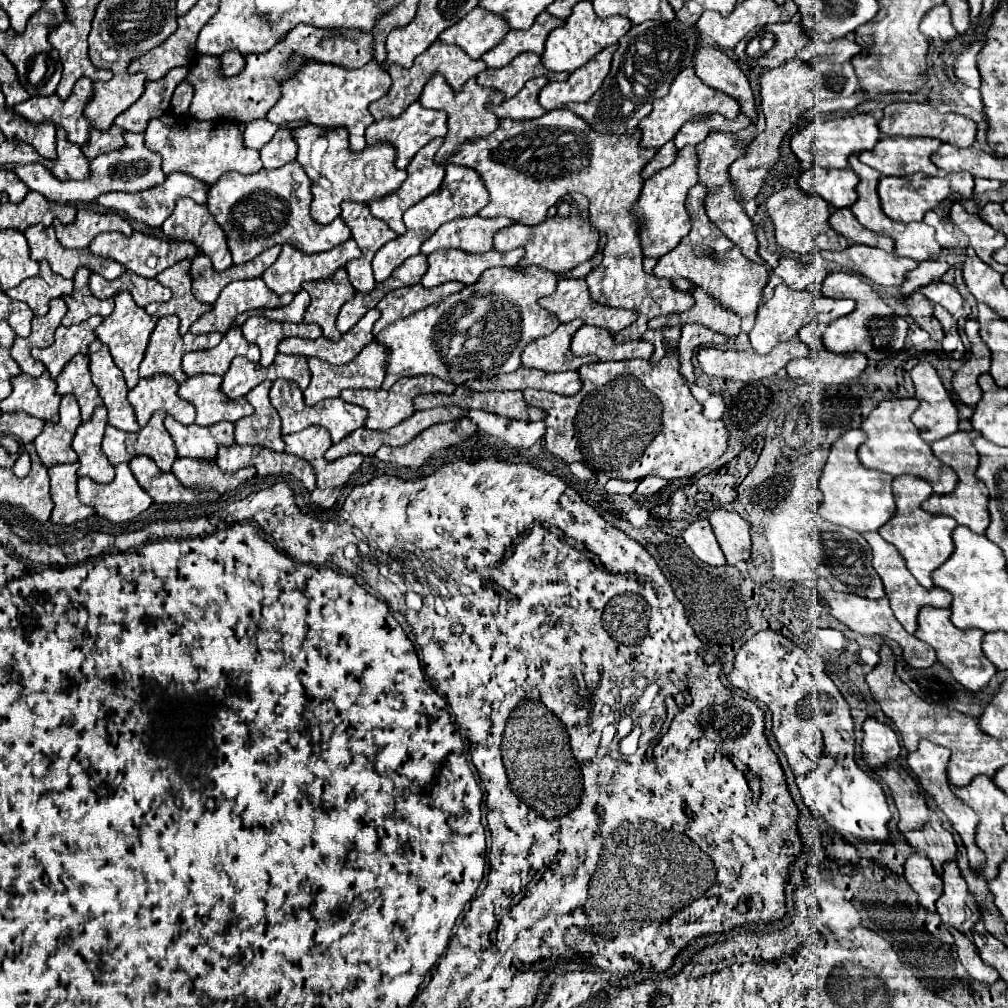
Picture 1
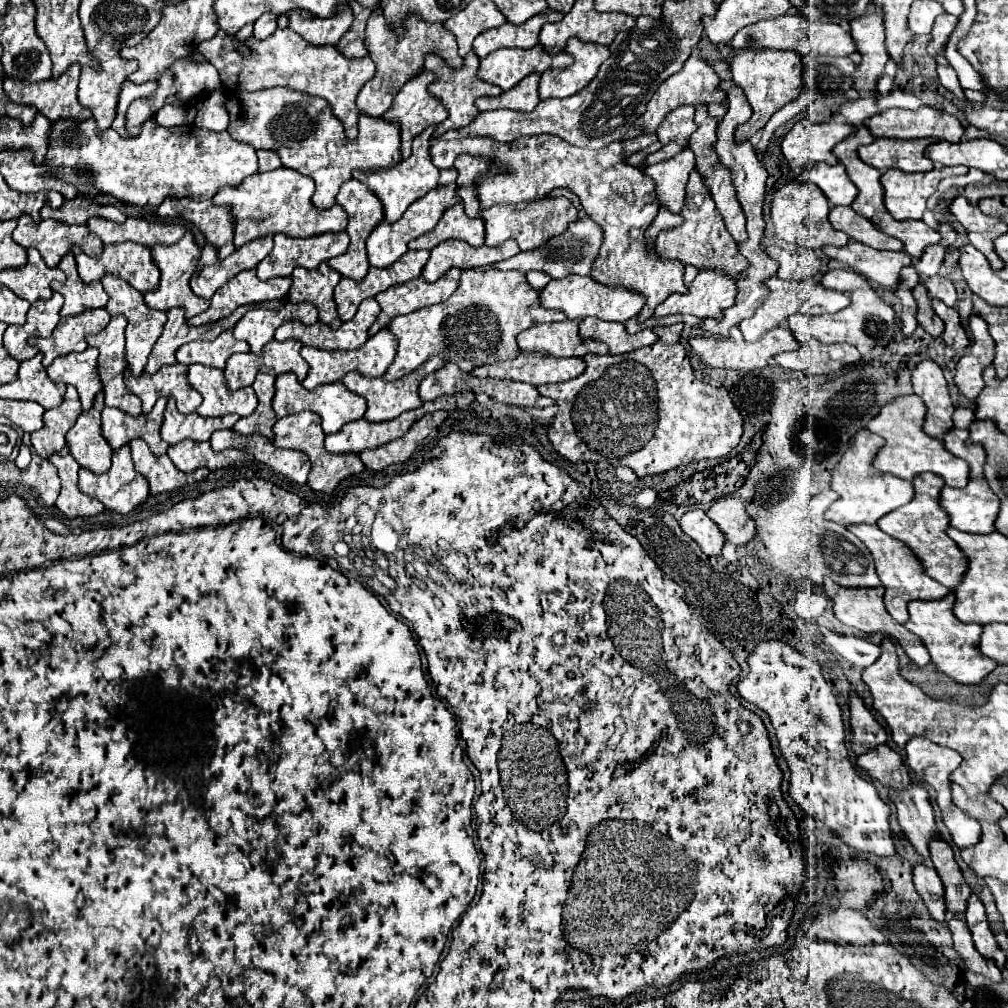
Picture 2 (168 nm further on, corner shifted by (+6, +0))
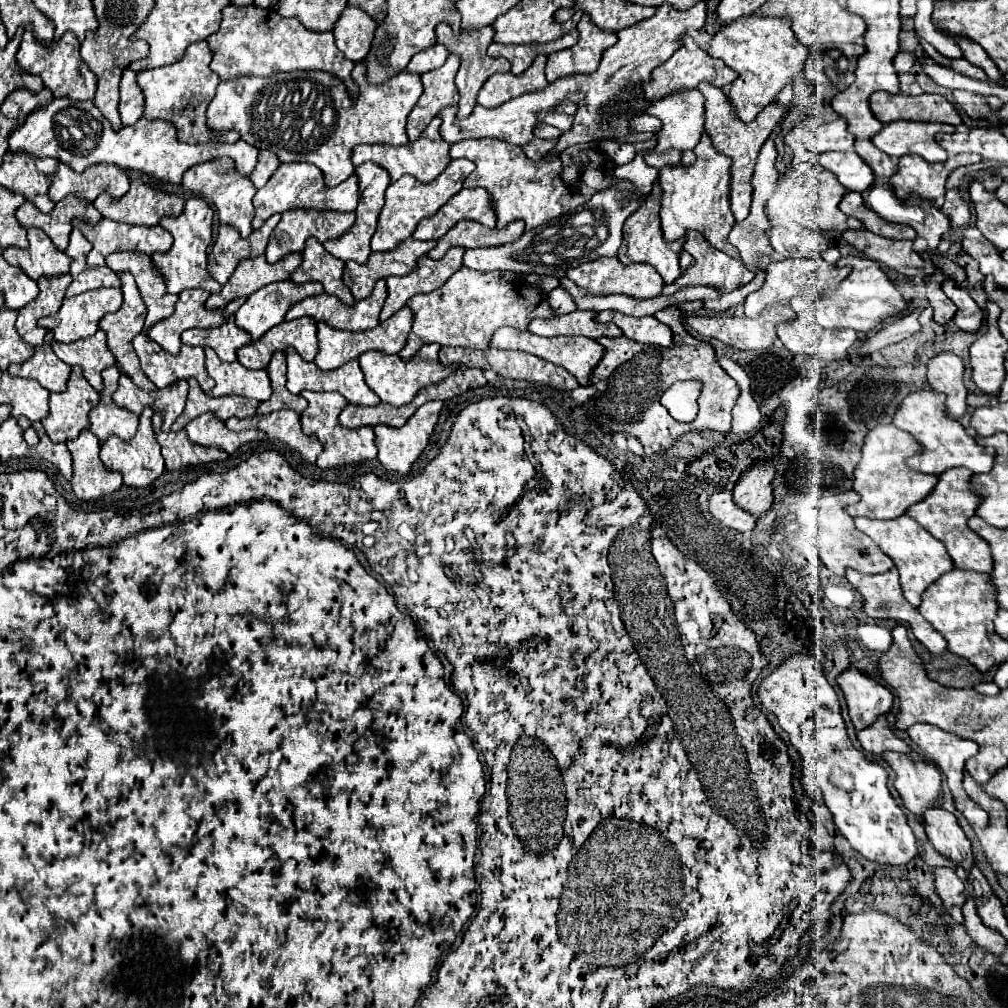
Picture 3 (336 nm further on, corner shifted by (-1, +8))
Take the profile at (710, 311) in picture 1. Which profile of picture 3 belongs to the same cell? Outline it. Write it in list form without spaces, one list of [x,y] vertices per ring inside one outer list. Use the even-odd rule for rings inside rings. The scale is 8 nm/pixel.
[[[689,231],[685,235],[683,247],[693,255],[695,265],[685,269],[683,275],[675,281],[675,285],[681,289],[705,285],[729,293],[755,277],[755,273],[749,271],[741,259],[727,257],[719,249],[713,249],[713,245],[709,245],[709,241],[701,237],[701,233]]]

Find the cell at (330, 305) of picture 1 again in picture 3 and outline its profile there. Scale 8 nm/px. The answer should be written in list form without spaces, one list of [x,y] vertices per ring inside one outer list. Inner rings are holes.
[[[311,237],[303,251],[303,263],[297,267],[291,281],[295,285],[317,281],[323,285],[325,293],[335,295],[341,303],[351,307],[355,303],[355,299],[349,293],[349,289],[343,285],[343,279],[341,279],[343,265],[345,265],[343,261],[335,259],[331,253],[327,253],[323,249],[323,245],[317,239]]]

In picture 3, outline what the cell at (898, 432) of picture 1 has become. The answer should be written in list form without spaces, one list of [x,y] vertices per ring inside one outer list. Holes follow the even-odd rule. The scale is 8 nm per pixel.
[[[915,391],[901,401],[899,409],[893,415],[893,425],[911,433],[913,439],[921,445],[921,453],[907,457],[907,465],[921,473],[939,475],[951,467],[965,467],[973,473],[989,473],[993,465],[993,449],[979,447],[971,435],[965,433],[959,421],[945,417],[945,395],[937,391]]]

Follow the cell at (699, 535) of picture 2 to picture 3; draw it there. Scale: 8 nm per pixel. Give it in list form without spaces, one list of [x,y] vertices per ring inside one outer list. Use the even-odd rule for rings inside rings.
[[[719,491],[709,497],[709,513],[723,527],[729,527],[729,529],[735,529],[741,533],[751,531],[755,527],[755,517],[737,509],[731,501],[729,491]]]

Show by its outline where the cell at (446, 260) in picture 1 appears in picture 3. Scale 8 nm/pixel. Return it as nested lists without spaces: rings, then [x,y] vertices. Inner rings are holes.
[[[459,221],[455,227],[451,227],[439,241],[437,247],[427,253],[427,257],[439,261],[451,247],[463,247],[463,249],[473,249],[473,247],[499,247],[505,243],[513,243],[521,239],[525,231],[523,221],[513,221],[505,229],[485,229],[477,221]]]

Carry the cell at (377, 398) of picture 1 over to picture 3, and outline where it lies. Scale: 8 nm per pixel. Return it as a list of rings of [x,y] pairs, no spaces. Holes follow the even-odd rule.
[[[437,343],[425,345],[409,361],[403,361],[399,355],[385,355],[385,353],[369,351],[369,353],[363,353],[359,357],[359,365],[361,365],[363,373],[365,373],[367,385],[375,391],[375,395],[381,399],[381,403],[389,403],[393,407],[401,407],[401,405],[407,405],[409,401],[413,401],[413,397],[419,393],[419,389],[441,383],[453,371],[453,367],[445,369],[437,361],[439,349],[441,349],[441,345],[437,345]]]

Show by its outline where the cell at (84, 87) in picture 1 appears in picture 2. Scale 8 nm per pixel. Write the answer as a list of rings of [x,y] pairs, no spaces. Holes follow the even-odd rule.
[[[70,65],[70,69],[62,73],[62,77],[34,85],[30,85],[28,81],[18,81],[16,77],[6,77],[4,91],[12,101],[34,105],[50,121],[56,121],[58,117],[88,119],[92,115],[90,109],[82,107],[76,97],[78,79],[80,65]]]

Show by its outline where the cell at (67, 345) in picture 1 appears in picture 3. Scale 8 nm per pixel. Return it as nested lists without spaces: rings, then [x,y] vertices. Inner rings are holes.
[[[97,289],[65,299],[61,311],[53,317],[43,317],[39,327],[53,331],[55,341],[73,343],[91,337],[99,327],[99,319],[121,307],[121,289]]]

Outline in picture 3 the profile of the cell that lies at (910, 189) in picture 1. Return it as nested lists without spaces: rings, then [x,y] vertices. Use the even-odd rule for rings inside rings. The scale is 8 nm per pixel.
[[[903,155],[899,159],[899,171],[891,177],[891,185],[899,199],[917,195],[925,201],[935,201],[945,195],[945,181],[949,173],[959,165],[979,163],[977,155],[957,155],[945,163],[927,163],[917,155]]]

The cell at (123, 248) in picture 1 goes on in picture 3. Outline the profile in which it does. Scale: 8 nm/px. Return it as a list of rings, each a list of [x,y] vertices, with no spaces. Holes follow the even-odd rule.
[[[133,181],[125,197],[113,199],[103,193],[93,201],[93,205],[103,217],[113,221],[131,225],[157,225],[163,217],[179,217],[185,201],[181,197],[171,197],[163,191],[157,191],[141,181]]]

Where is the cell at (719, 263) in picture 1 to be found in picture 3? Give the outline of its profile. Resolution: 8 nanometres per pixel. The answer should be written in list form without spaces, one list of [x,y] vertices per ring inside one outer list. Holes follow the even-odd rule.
[[[707,133],[701,135],[699,145],[695,147],[697,161],[693,167],[665,167],[659,173],[659,183],[663,187],[663,207],[661,207],[661,227],[665,241],[677,241],[685,237],[689,229],[699,231],[715,249],[727,253],[729,257],[739,257],[737,247],[733,247],[727,241],[727,235],[731,233],[735,219],[729,209],[729,157],[717,153],[711,145],[711,139]]]

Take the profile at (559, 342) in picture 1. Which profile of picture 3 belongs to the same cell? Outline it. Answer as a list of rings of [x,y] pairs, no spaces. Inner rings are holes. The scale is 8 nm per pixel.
[[[573,311],[567,315],[557,315],[553,319],[533,319],[529,331],[535,335],[585,335],[591,339],[599,337],[619,337],[621,329],[613,323],[595,321],[595,311]]]

